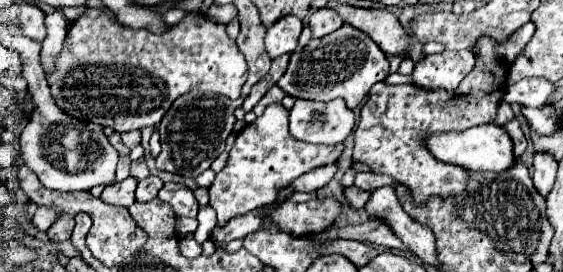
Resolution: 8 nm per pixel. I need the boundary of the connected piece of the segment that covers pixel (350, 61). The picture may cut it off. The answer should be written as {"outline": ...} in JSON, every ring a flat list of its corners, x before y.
{"outline":[[344,23,336,33,322,39,310,39,306,49,302,47,294,51,290,55,290,65,286,73,278,81,278,87,294,99,344,99,346,105,354,109,368,95,374,83,386,79,388,69,388,57,380,51,380,47,366,33]]}

